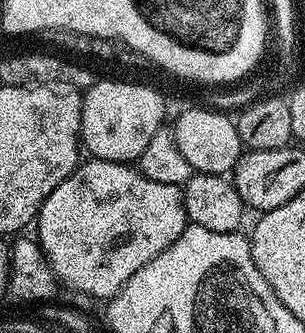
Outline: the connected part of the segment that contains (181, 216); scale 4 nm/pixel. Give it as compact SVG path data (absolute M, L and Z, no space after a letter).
M89 157L81 161L69 178L62 180L50 196L46 196L34 219L34 237L61 287L69 286L80 294L110 300L123 288L126 280L138 272L138 268L150 264L158 252L170 248L187 225L189 221L181 187L158 184L158 180L150 180L132 164Z

